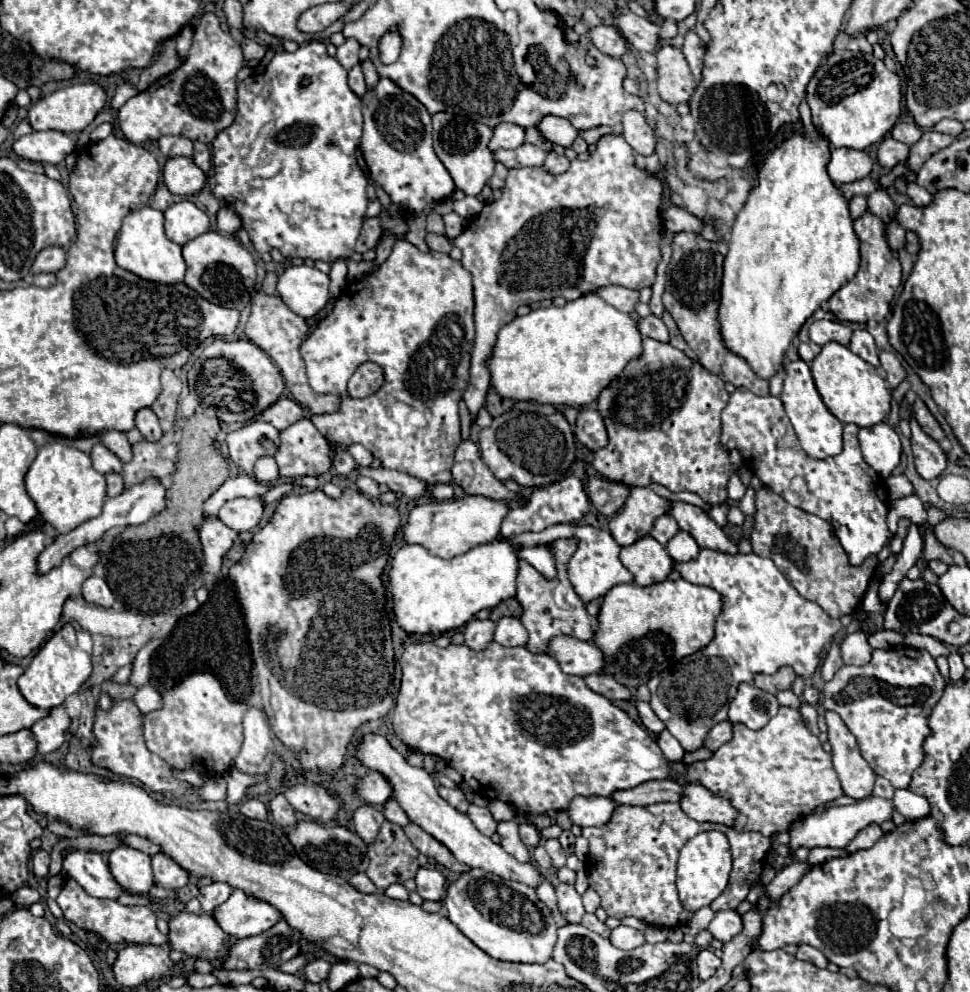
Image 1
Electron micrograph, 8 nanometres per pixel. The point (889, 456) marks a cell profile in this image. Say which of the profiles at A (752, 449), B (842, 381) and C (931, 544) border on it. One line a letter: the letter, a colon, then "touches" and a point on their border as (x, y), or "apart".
A: touches (864, 458)
B: touches (872, 425)
C: apart

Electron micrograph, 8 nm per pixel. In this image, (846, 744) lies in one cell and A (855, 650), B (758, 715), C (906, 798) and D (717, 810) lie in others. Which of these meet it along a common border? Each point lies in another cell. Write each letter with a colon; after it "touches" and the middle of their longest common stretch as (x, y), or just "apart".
A: apart
B: apart
C: apart
D: apart

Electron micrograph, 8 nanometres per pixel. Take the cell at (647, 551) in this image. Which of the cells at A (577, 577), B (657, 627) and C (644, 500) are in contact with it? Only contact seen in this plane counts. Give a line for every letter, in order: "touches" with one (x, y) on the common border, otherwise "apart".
A: touches (624, 565)
B: touches (651, 583)
C: touches (636, 540)

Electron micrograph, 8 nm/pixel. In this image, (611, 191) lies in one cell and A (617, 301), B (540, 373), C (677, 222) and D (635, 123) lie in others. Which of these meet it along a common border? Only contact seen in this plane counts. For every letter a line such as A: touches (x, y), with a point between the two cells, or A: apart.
A: touches (618, 285)
B: touches (494, 348)
C: touches (661, 220)
D: touches (628, 144)

